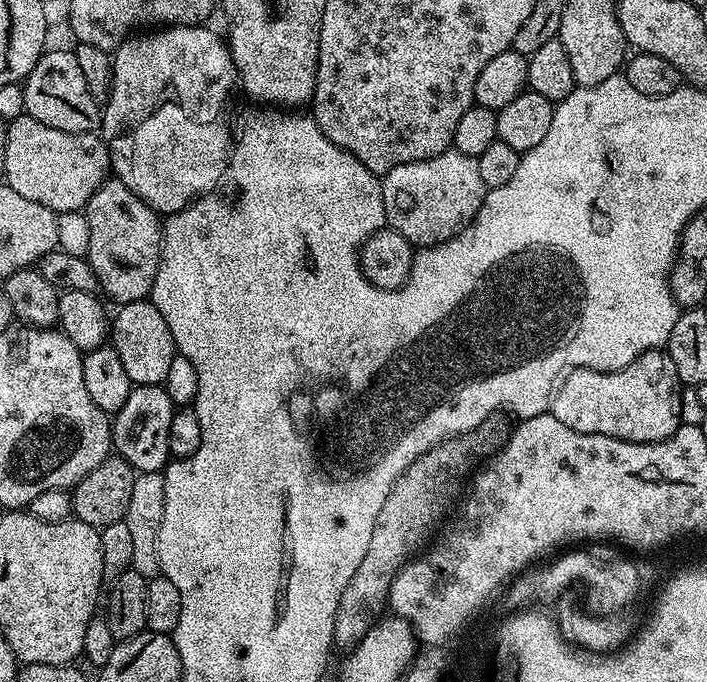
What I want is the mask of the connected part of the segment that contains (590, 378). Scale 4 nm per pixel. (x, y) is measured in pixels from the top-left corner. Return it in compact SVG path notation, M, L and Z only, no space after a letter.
M652 349L636 356L626 367L614 372L594 371L592 368L569 369L553 391L549 413L576 433L602 434L636 444L652 444L672 436L681 425L680 385L674 360L668 352Z

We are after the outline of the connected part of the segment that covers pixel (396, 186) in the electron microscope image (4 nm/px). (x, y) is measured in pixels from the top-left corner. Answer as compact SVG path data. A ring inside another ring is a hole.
M449 150L429 160L394 166L394 170L385 172L382 176L382 198L386 210L387 227L402 234L402 238L406 238L417 249L441 244L456 235L457 232L461 232L472 221L474 214L478 214L484 201L485 191L482 173L478 170L476 157L470 154Z

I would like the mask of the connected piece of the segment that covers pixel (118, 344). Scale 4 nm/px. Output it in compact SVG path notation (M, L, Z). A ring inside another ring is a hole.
M151 299L121 304L115 310L117 312L110 320L110 344L118 350L118 358L122 358L122 366L133 385L163 385L166 373L170 370L170 362L174 362L178 355L170 326L166 326L166 318L158 314Z

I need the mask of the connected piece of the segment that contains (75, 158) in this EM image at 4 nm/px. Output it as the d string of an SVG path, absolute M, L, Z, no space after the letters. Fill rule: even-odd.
M27 114L7 121L7 126L6 166L2 170L7 187L57 214L87 209L92 195L110 176L108 145L103 139L96 132L54 130Z

